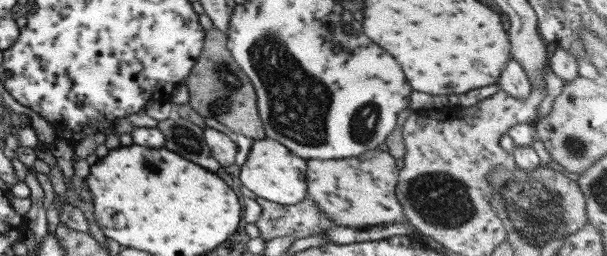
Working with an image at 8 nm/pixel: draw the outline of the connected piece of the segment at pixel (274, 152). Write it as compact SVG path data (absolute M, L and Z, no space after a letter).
M258 139L254 141L244 166L240 168L240 180L257 197L276 204L298 204L307 197L307 160L296 156L278 141Z

